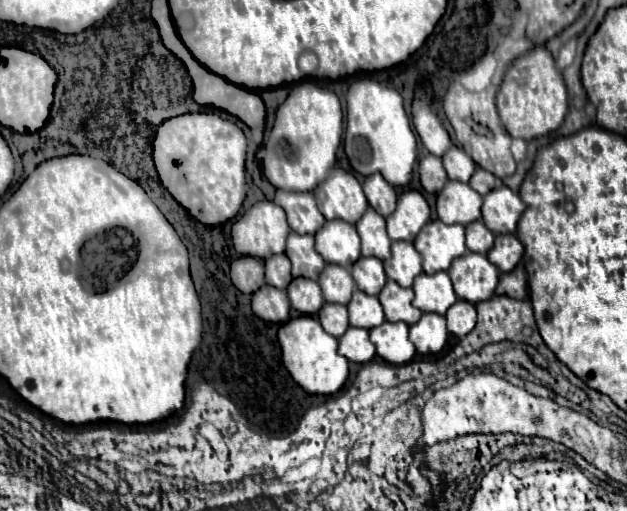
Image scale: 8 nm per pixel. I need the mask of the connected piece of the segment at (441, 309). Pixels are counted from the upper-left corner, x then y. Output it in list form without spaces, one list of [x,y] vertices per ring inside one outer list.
[[[444,271],[436,273],[436,275],[420,273],[414,279],[412,289],[416,293],[412,305],[416,305],[424,313],[444,315],[448,311],[448,307],[452,307],[458,301],[458,297],[452,289],[452,281],[450,281],[448,273],[444,273]]]

